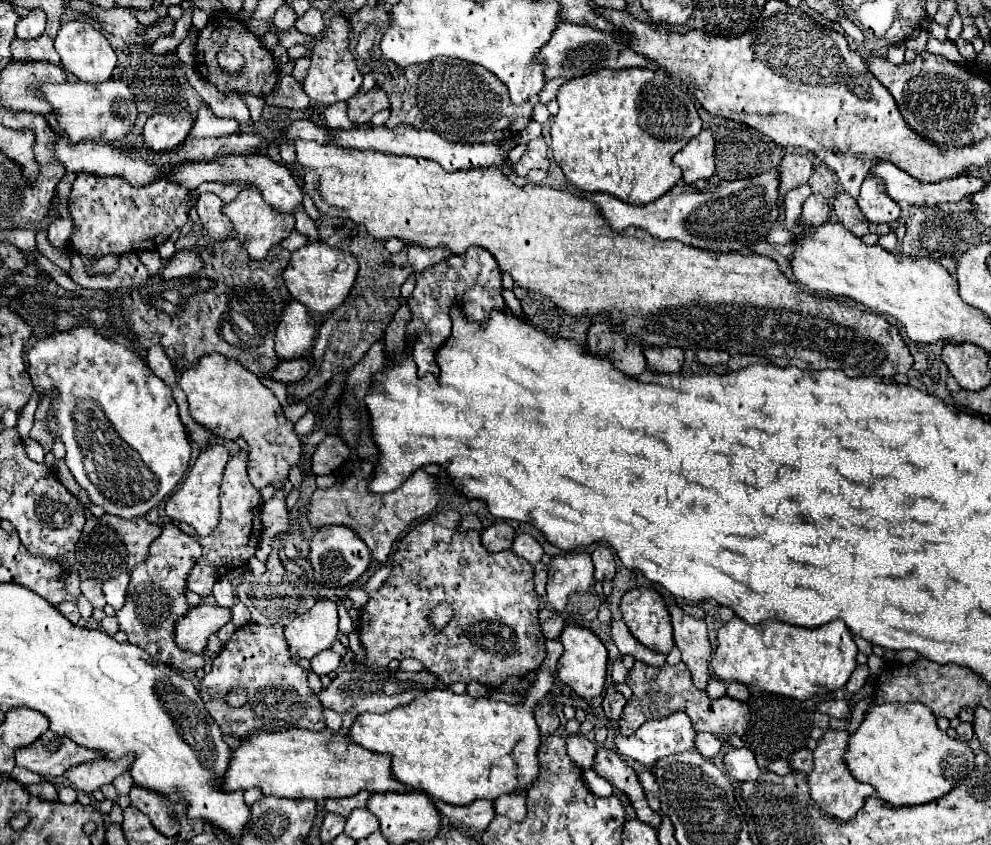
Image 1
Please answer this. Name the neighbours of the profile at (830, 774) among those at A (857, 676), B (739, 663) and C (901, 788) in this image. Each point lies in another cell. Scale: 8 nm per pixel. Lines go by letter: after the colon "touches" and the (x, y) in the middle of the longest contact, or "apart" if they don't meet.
A: apart
B: apart
C: touches (849, 769)

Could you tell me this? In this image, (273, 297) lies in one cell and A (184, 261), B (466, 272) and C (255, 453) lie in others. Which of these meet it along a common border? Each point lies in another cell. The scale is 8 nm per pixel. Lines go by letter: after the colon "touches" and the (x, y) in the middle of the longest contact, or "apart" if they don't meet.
A: touches (188, 275)
B: apart
C: touches (225, 357)

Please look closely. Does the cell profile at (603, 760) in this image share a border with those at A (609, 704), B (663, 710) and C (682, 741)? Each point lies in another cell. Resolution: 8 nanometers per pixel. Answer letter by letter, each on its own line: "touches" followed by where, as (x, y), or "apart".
A: apart
B: apart
C: touches (617, 753)

